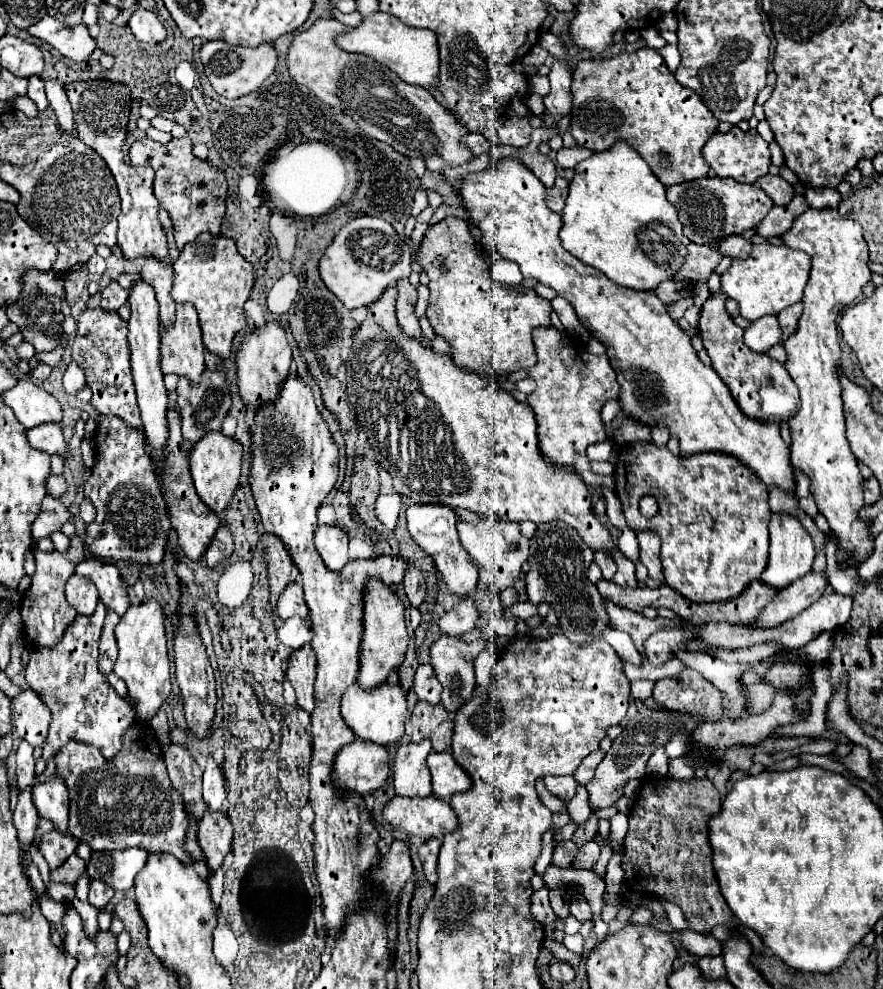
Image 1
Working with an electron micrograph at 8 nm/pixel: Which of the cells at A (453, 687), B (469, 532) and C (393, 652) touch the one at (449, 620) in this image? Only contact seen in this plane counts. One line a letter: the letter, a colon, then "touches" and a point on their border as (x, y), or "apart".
A: touches (450, 635)
B: touches (476, 604)
C: apart

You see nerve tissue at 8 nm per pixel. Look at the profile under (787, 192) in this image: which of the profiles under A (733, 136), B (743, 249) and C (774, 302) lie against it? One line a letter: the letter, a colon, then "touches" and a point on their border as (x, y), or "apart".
A: touches (759, 177)
B: apart
C: apart

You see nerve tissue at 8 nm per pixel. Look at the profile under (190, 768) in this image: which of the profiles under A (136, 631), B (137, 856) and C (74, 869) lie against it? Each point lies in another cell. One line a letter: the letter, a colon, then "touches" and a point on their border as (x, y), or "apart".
A: apart
B: apart
C: apart

